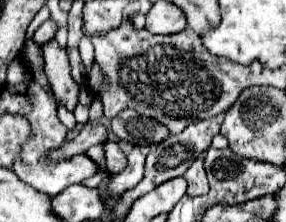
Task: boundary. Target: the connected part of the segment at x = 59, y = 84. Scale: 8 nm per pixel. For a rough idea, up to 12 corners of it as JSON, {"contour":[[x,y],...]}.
{"contour":[[55,40],[43,44],[45,74],[55,98],[73,112],[79,84],[67,52]]}

